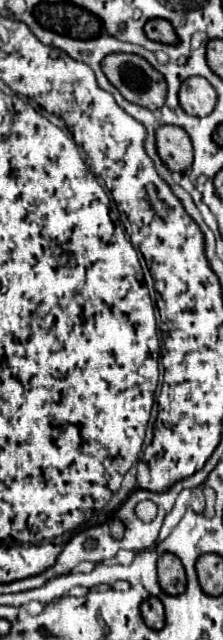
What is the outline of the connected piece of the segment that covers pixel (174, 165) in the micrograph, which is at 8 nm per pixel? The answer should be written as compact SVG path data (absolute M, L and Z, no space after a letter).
M164 125L156 131L156 143L158 143L158 155L166 163L170 171L184 173L194 159L194 149L188 133L182 127Z

